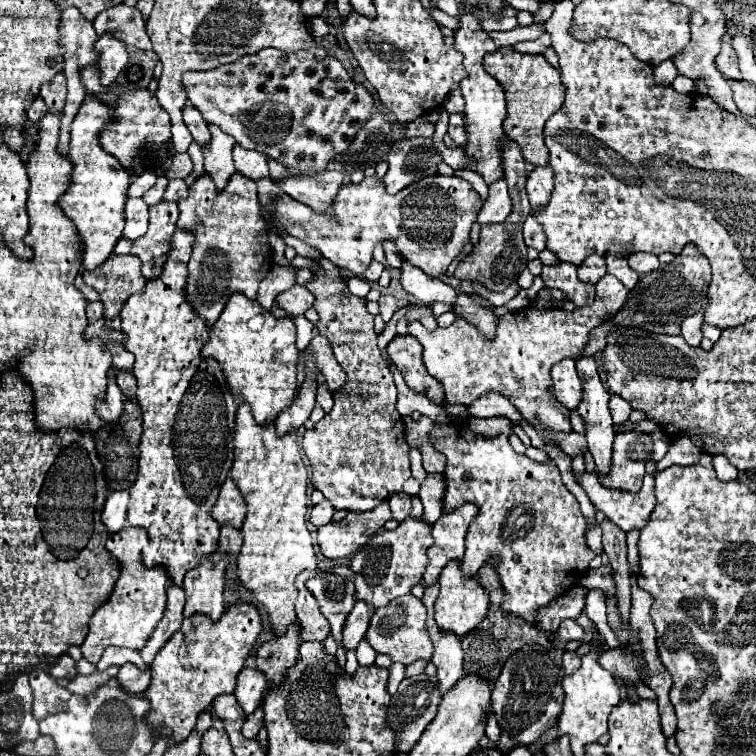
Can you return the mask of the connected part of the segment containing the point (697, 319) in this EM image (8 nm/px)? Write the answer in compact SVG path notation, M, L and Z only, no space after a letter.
M702 312L684 318L682 322L682 336L690 346L700 346L702 340Z

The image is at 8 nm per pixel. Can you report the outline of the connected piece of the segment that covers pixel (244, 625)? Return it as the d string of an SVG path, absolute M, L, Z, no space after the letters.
M248 602L230 604L218 622L204 614L184 618L182 626L172 634L152 662L152 682L146 690L146 698L152 702L152 708L146 718L148 724L162 726L158 736L172 736L172 744L184 740L192 732L198 714L208 710L216 696L234 692L236 676L244 668L262 628L258 608Z

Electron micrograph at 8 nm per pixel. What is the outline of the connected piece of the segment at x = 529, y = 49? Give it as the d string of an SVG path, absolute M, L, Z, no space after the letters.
M547 32L536 40L517 43L514 49L522 53L543 54L547 48L546 45L550 45L550 35Z

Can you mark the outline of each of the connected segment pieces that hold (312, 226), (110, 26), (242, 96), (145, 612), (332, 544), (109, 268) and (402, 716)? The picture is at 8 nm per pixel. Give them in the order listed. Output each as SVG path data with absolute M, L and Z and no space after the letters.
M378 176L372 178L364 178L360 184L344 184L340 186L336 200L332 202L332 214L318 214L312 208L308 208L306 204L300 204L298 200L292 200L288 194L272 194L272 182L268 178L258 180L258 184L262 184L260 190L260 204L268 210L270 214L270 222L274 232L284 238L294 236L300 238L302 242L318 248L324 258L328 258L332 264L336 264L340 270L352 272L354 276L362 276L364 270L370 266L372 262L372 252L378 244L394 242L398 246L400 256L410 262L412 266L418 266L420 270L424 270L426 274L444 274L446 268L450 266L450 262L464 250L464 246L470 242L470 228L478 218L478 212L482 208L482 198L478 196L476 190L472 190L470 182L466 182L464 178L458 176L432 176L430 184L428 178L422 178L416 184L410 184L408 188L402 188L398 194L388 194L384 188L384 180Z
M126 4L108 8L94 20L94 28L98 34L114 32L118 38L122 38L130 46L152 50L152 42L144 28L144 16L138 8L130 8Z
M262 48L258 54L242 56L232 64L208 72L186 72L184 88L190 104L200 110L204 120L220 126L240 146L264 152L286 168L314 174L324 172L330 162L348 152L348 144L352 144L364 118L370 118L374 108L372 92L354 82L338 58L326 56L318 60L306 50L280 52L278 48Z
M124 526L120 532L112 534L106 542L110 554L120 562L120 578L116 580L110 600L102 604L90 618L90 632L80 646L84 658L92 664L100 660L106 646L126 646L132 650L144 648L152 630L162 620L166 608L168 574L164 566L154 566L154 568L144 566L140 556L144 544L148 544L148 534L144 532L144 528L132 528L132 526Z
M388 502L378 504L370 512L348 512L340 522L330 522L318 528L318 544L326 558L346 558L356 554L368 540L390 520Z
M112 254L98 268L94 270L84 268L82 278L88 286L100 292L106 320L116 318L128 296L142 292L146 286L146 280L140 272L140 258L132 254L126 256Z
M426 674L414 676L414 678L404 678L398 686L398 692L394 694L392 706L388 708L388 722L390 726L398 732L400 740L398 750L400 752L410 752L412 746L420 740L424 728L434 720L438 704L440 704L440 688L436 688L436 678L430 678Z

